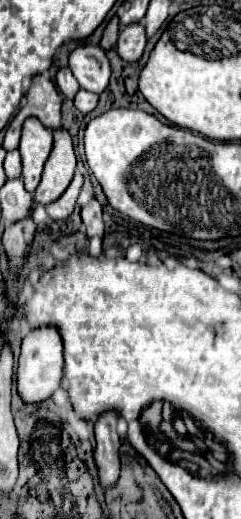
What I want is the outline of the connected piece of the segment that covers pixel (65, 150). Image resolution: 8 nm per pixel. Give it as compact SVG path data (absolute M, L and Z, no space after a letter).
M65 129L53 131L55 143L49 161L45 163L45 173L41 185L37 187L33 201L37 205L49 205L61 197L61 193L69 187L75 171L75 153L71 145L71 135Z

